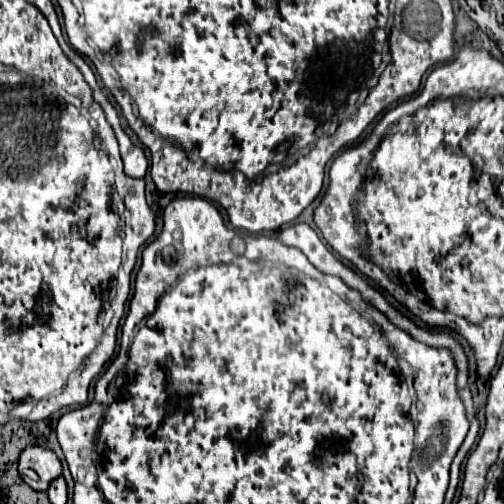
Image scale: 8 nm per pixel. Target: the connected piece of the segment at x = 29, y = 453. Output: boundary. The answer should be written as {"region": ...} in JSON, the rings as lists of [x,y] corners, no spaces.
{"region":[[[27,447],[19,457],[19,473],[23,481],[35,491],[47,491],[55,477],[61,477],[61,463],[57,455],[45,447]]]}

